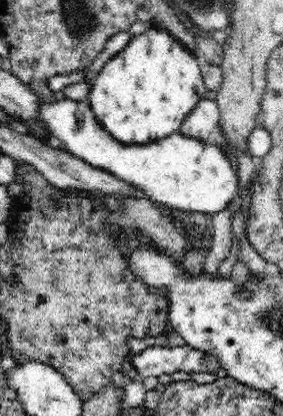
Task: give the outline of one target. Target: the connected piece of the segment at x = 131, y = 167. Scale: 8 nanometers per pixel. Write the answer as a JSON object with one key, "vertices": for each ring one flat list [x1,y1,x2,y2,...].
{"vertices":[[67,97,58,101,42,100,38,108,38,123,42,123,43,134,50,142,62,143,62,148,70,154,96,168,110,172,122,182,137,188,149,200,168,209,213,215,224,211,234,198,240,196,237,171,232,169,228,157,212,141,201,141,182,133,174,133,148,144,122,144,102,128,87,101,70,100]]}

